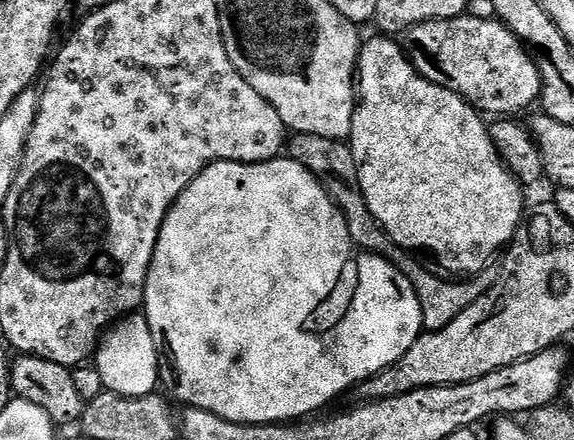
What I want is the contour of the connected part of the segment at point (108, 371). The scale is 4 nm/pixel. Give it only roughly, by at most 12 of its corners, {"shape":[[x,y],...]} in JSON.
{"shape":[[143,314],[122,316],[97,342],[105,391],[158,391],[157,351]]}

